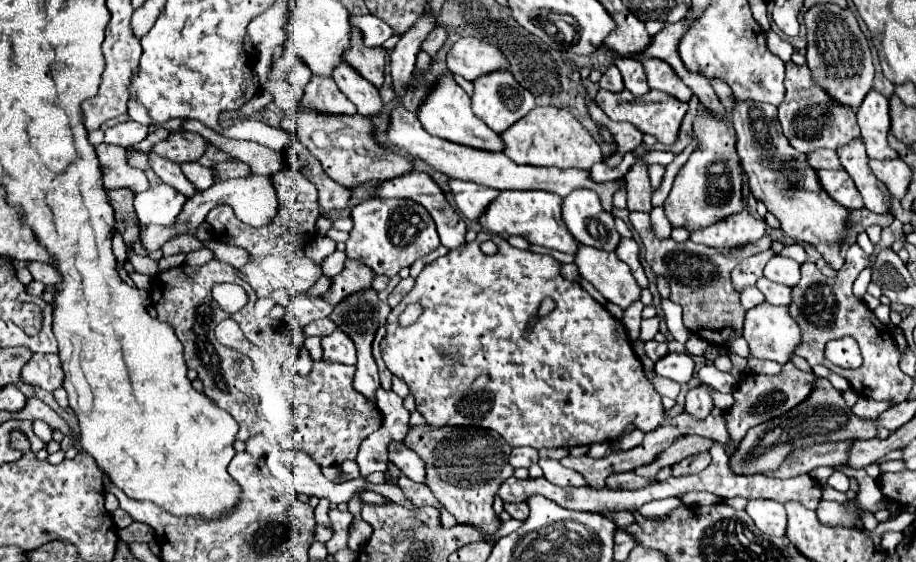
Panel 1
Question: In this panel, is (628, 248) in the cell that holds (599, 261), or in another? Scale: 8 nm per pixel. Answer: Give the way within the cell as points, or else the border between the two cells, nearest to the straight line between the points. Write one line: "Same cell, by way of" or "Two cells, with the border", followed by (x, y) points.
Two cells, with the border (615, 252), (622, 262), (630, 266), (634, 278), (643, 289)

